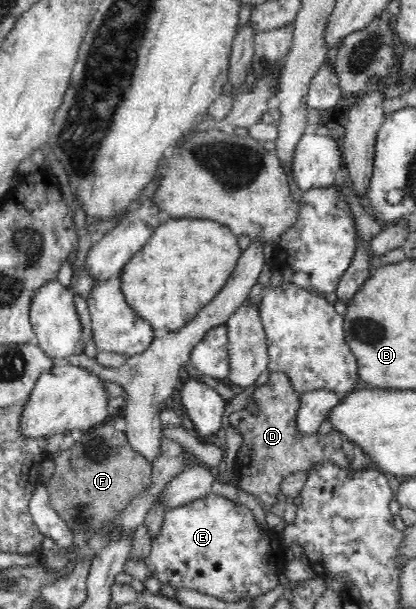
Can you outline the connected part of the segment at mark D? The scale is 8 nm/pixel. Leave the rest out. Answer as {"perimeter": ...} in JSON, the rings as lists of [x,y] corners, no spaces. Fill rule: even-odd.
{"perimeter":[[[273,372],[268,380],[253,392],[253,407],[244,407],[239,413],[230,413],[230,425],[244,436],[236,459],[236,472],[243,492],[254,495],[263,506],[271,507],[277,502],[281,483],[292,474],[308,471],[323,461],[345,469],[349,459],[343,452],[341,432],[331,430],[327,435],[301,435],[296,431],[297,409],[300,395],[293,390],[285,372]]]}

